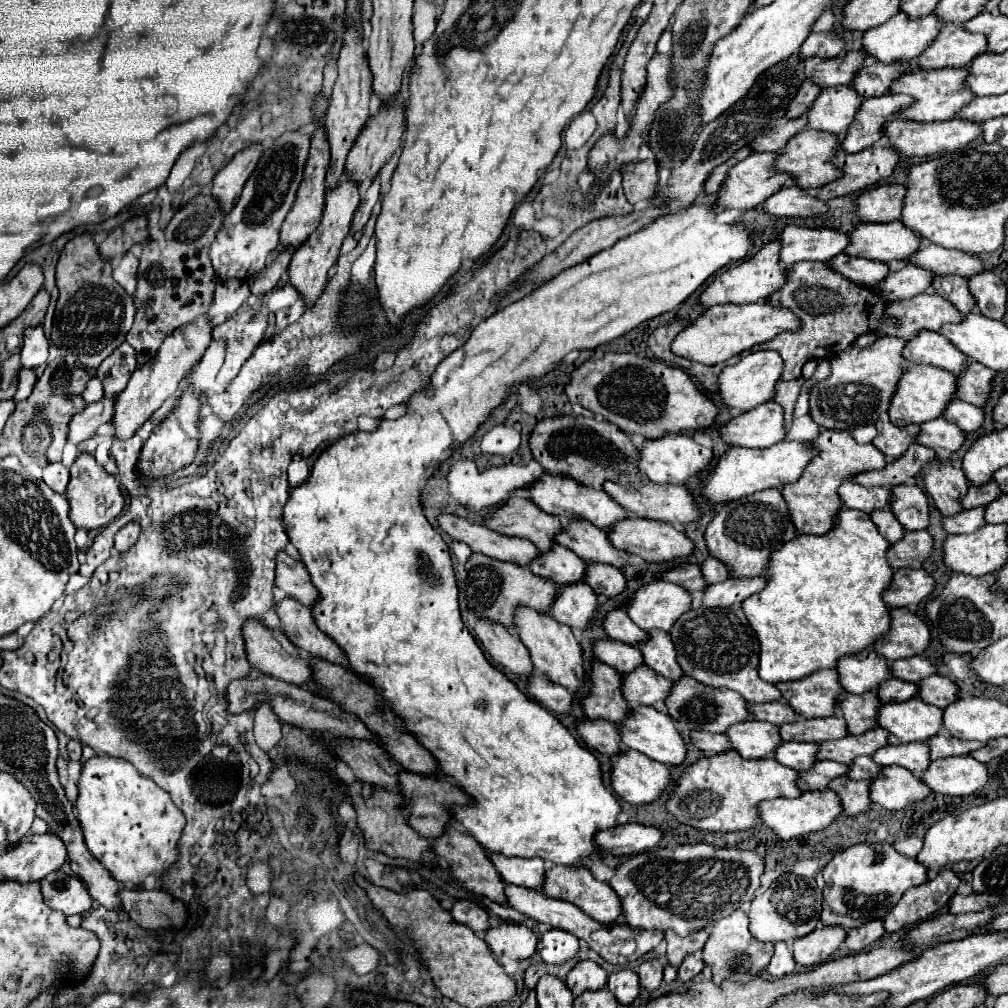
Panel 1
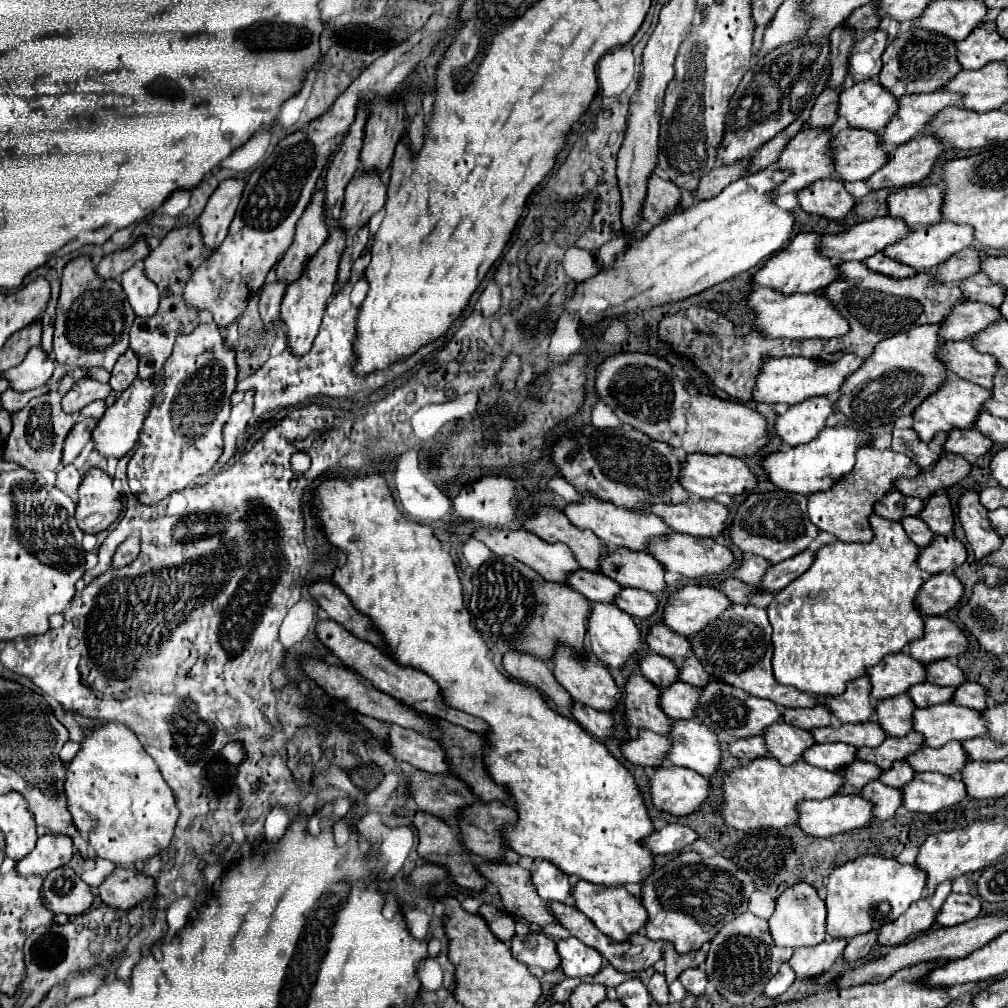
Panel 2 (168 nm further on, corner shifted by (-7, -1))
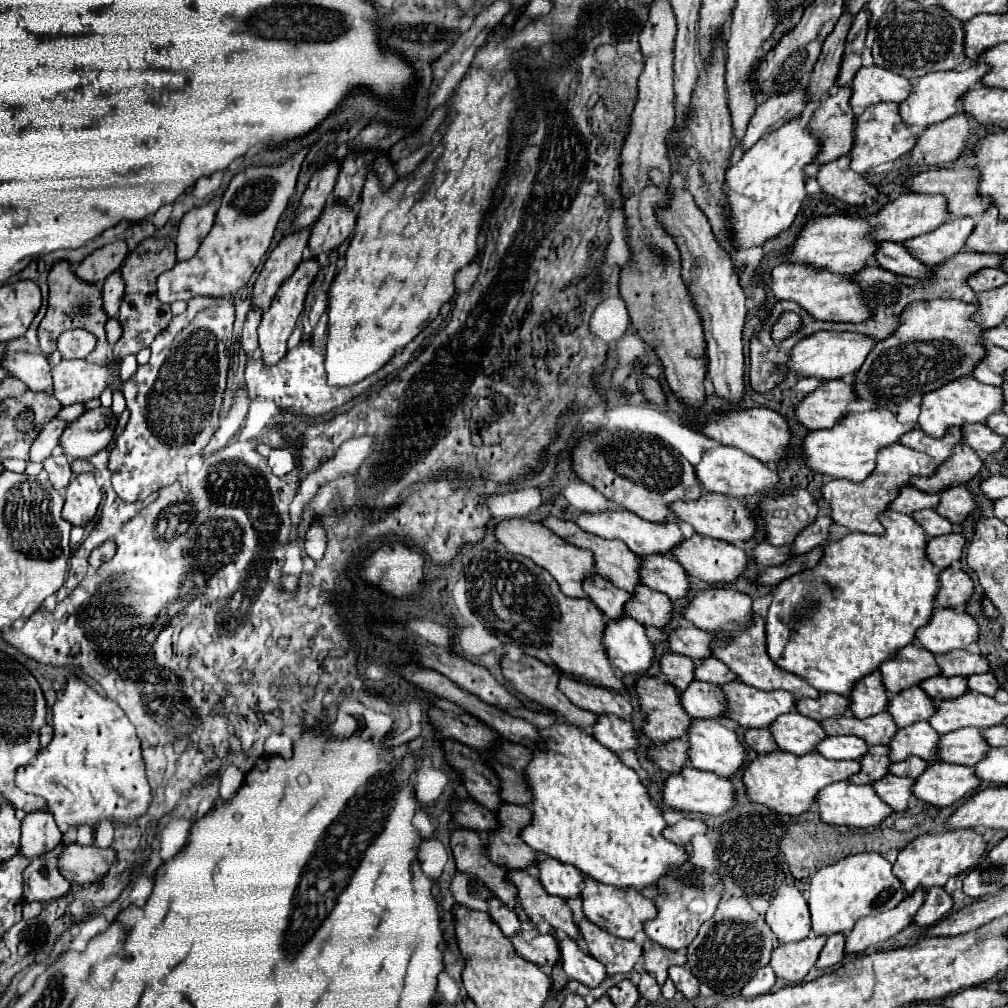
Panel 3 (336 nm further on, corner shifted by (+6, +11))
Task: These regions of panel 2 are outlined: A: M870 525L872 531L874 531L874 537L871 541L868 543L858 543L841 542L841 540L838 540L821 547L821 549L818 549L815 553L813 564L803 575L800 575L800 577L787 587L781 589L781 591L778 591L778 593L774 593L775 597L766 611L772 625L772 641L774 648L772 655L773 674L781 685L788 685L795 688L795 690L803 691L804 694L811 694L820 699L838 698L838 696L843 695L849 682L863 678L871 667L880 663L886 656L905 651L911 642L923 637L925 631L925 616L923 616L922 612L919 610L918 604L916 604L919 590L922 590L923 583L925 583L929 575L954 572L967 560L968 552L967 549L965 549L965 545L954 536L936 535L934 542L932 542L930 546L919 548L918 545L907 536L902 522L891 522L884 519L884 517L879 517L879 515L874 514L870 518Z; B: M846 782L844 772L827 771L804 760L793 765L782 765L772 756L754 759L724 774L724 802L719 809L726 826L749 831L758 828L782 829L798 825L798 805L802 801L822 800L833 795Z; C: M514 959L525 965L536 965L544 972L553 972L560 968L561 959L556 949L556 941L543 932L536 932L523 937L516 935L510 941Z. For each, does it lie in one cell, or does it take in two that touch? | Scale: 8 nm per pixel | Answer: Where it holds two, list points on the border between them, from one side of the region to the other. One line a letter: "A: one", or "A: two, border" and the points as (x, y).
A: two, border (921, 548), (917, 558), (917, 565), (928, 575)
B: one
C: one

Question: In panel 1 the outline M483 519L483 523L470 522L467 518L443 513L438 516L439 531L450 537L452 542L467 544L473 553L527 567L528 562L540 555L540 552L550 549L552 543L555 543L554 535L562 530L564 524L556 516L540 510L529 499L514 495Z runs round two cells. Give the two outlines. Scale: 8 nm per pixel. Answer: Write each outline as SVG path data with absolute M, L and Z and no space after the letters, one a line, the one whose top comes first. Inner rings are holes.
M514 495L483 519L483 525L493 532L529 540L539 552L550 549L555 543L554 535L562 530L564 524L556 516L540 510L529 499Z
M443 513L438 516L439 531L451 541L467 544L473 553L499 561L515 562L527 567L528 562L540 555L536 546L524 538L510 537L493 532L483 523L470 522L467 518Z

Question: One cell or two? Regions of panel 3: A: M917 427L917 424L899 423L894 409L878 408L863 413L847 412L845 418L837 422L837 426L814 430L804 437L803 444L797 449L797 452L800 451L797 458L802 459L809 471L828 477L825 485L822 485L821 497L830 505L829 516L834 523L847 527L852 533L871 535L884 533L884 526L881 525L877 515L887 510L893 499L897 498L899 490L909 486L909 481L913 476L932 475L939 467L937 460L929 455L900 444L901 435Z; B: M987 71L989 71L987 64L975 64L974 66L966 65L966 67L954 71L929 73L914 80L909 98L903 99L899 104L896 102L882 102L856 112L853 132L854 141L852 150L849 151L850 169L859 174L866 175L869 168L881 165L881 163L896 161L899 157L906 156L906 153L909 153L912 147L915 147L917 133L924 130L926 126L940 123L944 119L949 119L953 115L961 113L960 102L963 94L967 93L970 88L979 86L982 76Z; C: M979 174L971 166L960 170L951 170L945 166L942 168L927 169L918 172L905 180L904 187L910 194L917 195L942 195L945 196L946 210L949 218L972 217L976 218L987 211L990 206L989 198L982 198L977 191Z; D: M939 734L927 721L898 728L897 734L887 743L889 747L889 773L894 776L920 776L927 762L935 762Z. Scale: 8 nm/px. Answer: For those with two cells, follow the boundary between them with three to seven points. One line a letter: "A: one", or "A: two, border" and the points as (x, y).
A: two, border (898, 442), (884, 446), (876, 453), (872, 472), (861, 481), (845, 478), (828, 479)
B: two, border (899, 104), (898, 113), (900, 118), (916, 133)
C: one
D: two, border (927, 761), (921, 757), (909, 756), (891, 763)

